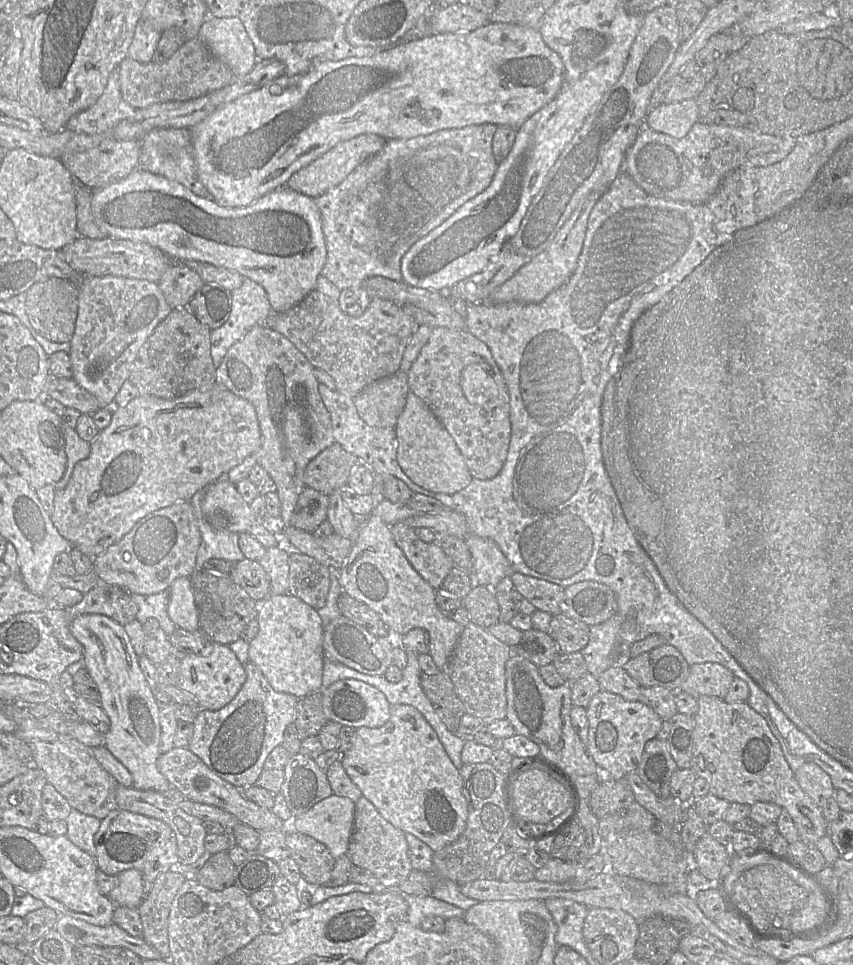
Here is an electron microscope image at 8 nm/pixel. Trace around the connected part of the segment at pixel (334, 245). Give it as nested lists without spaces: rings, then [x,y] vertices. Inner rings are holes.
[[[485,122],[480,124],[468,125],[462,128],[447,128],[439,129],[429,133],[421,133],[414,136],[408,136],[403,138],[387,139],[382,148],[373,156],[360,163],[348,176],[341,181],[337,186],[330,190],[318,195],[315,199],[320,210],[322,219],[322,228],[327,245],[327,263],[325,266],[326,271],[332,272],[340,277],[344,282],[352,282],[357,280],[369,280],[373,275],[380,272],[392,272],[399,273],[402,276],[407,275],[407,251],[410,246],[422,235],[426,234],[430,230],[432,231],[444,221],[446,221],[455,211],[457,211],[464,203],[476,197],[479,193],[484,191],[492,182],[493,177],[499,166],[499,161],[496,159],[493,153],[493,140],[494,135],[500,124],[493,122]],[[376,183],[376,204],[375,206],[375,218],[378,222],[378,243],[375,245],[358,246],[351,242],[351,240],[345,236],[340,224],[338,223],[338,213],[340,207],[345,198],[352,193],[357,193],[359,190],[364,189],[367,184]]]

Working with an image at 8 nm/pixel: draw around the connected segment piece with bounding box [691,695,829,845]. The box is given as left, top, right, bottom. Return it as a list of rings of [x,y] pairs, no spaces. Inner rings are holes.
[[[702,695],[697,698],[698,709],[694,714],[693,755],[691,769],[709,784],[709,792],[730,803],[743,802],[751,806],[759,801],[772,801],[780,805],[792,817],[800,840],[812,845],[828,834],[829,822],[818,806],[800,787],[795,773],[788,764],[779,740],[770,729],[766,719],[749,703],[728,702],[725,698]]]

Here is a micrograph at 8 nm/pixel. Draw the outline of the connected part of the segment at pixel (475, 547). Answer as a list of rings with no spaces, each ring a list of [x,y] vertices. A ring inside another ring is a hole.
[[[470,533],[465,541],[472,556],[470,573],[475,584],[495,588],[510,577],[512,565],[494,541]]]

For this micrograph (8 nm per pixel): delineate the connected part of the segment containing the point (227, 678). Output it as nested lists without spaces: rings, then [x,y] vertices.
[[[210,642],[197,654],[182,658],[178,686],[193,694],[201,709],[219,710],[227,705],[246,681],[246,671],[229,645]]]

